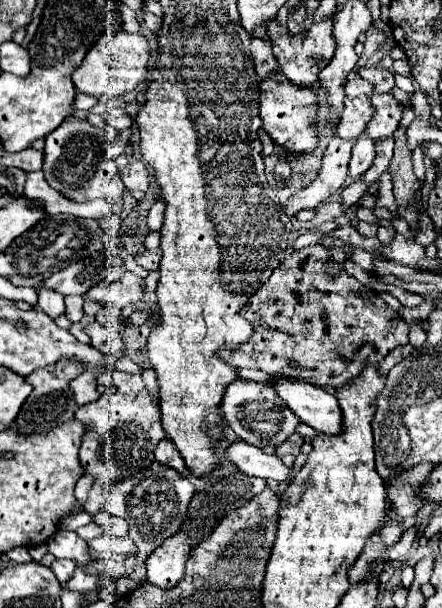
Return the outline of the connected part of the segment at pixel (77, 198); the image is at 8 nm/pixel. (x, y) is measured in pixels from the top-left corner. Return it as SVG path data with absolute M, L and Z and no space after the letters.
M68 116L52 134L48 134L44 142L42 172L46 182L56 192L72 202L88 202L96 198L104 198L114 204L122 202L124 186L114 184L114 158L124 152L124 142L112 142L102 128L92 126L88 120L72 120L72 116Z

